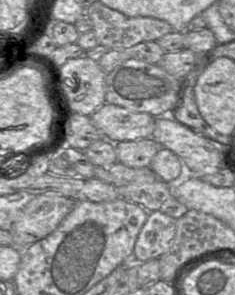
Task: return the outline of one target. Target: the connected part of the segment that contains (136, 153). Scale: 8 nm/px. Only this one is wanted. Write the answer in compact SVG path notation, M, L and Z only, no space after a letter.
M153 138L115 143L117 161L132 168L148 167L160 148Z

